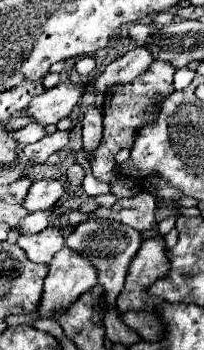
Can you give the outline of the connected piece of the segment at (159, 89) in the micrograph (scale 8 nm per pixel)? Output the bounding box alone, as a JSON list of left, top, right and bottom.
[91,60,175,182]

